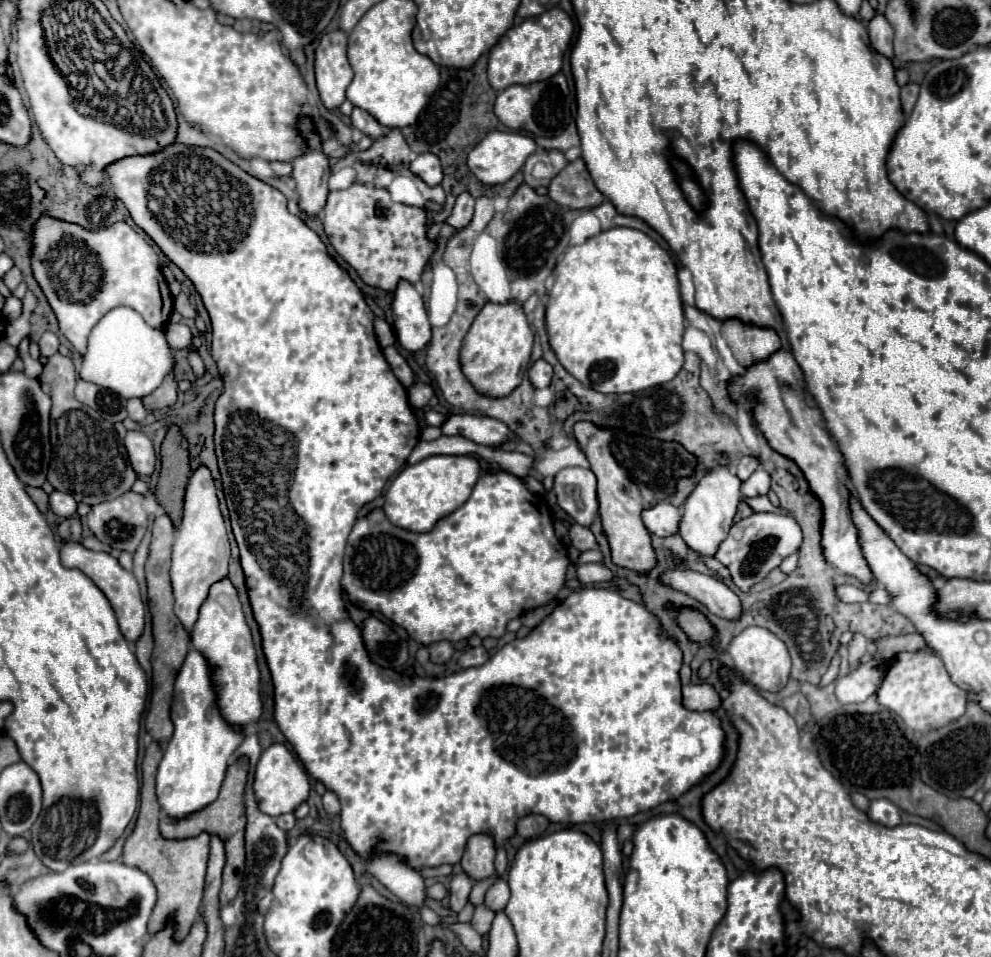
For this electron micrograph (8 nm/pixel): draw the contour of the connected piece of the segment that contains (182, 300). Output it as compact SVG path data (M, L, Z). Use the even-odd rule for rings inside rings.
M179 294L175 298L175 310L183 316L183 318L197 318L197 312L193 310L193 306L189 304L189 298L185 294Z

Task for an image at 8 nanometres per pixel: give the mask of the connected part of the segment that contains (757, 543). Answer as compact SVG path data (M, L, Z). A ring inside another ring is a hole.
M755 512L749 518L743 518L741 522L731 526L729 536L719 544L715 558L731 570L737 588L741 592L747 592L755 582L763 580L771 570L775 570L783 558L787 558L793 552L799 552L801 542L803 532L793 516Z

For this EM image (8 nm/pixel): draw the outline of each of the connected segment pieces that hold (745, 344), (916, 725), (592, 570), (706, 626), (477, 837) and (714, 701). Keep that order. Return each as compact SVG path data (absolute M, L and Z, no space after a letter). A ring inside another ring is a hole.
M729 318L721 322L721 336L727 340L733 356L743 368L769 360L771 354L781 350L781 338L773 328Z
M923 648L915 652L899 652L887 664L883 684L877 690L877 698L881 704L885 704L885 708L897 712L909 730L925 734L931 728L941 728L947 722L957 720L961 712L965 712L967 690L951 682L941 658L933 650Z
M579 564L576 574L583 584L599 584L599 582L613 580L611 570L603 564Z
M693 608L679 610L679 624L691 640L709 642L709 644L715 642L715 628L699 610L693 610Z
M473 834L467 842L465 854L461 858L461 866L475 880L483 880L493 876L493 860L495 860L495 838L489 834Z
M707 682L683 686L683 704L689 710L713 710L721 706L721 698Z

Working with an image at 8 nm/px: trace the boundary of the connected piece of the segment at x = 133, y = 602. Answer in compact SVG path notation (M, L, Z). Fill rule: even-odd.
M71 540L61 542L61 562L67 568L79 568L83 574L87 574L93 580L93 584L111 602L111 606L115 610L115 616L117 616L117 622L119 622L119 628L121 628L121 634L129 642L135 642L141 636L143 626L145 626L145 606L143 606L141 594L139 594L139 584L137 584L133 572L121 568L117 558L113 558L111 554L89 550L89 548L81 546L79 542L71 542Z

